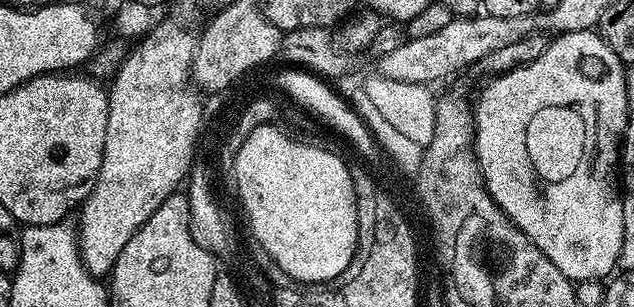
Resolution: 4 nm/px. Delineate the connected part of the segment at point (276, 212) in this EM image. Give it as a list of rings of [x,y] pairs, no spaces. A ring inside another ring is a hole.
[[[265,121],[254,127],[234,157],[231,175],[237,178],[237,195],[249,214],[249,227],[258,245],[266,251],[270,260],[277,263],[279,269],[285,271],[293,281],[305,285],[330,282],[350,270],[353,252],[357,250],[355,182],[349,176],[348,165],[335,152],[316,147],[313,143],[289,139],[287,132],[273,125]]]

